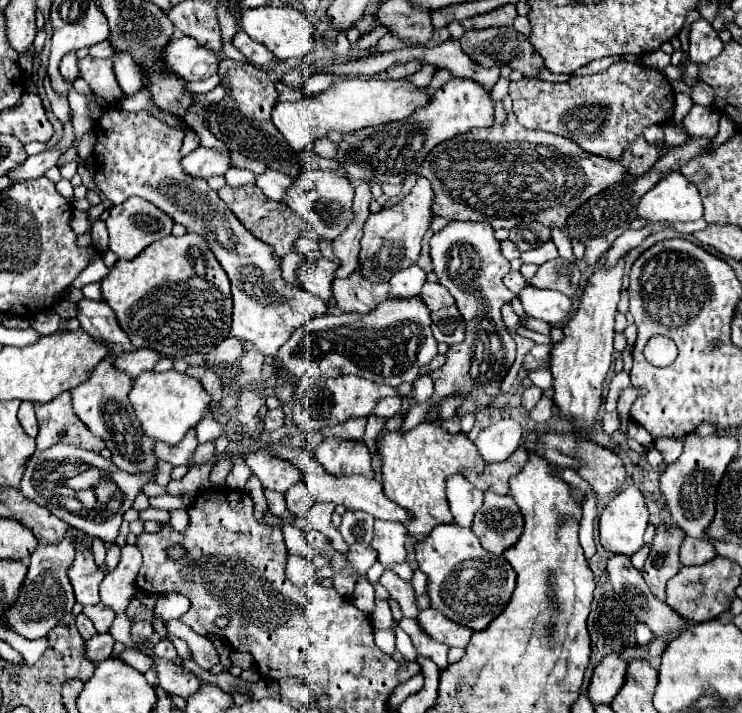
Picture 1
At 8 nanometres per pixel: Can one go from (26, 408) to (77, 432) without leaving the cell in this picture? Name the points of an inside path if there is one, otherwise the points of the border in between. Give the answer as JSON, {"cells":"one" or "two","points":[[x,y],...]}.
{"cells":"two","points":[[34,404],[34,412],[36,413],[36,418],[38,421],[38,435],[36,438]]}

